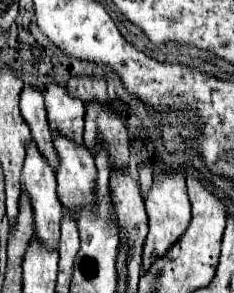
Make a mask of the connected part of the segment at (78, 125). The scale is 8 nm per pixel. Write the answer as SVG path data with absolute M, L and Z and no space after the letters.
M56 82L46 86L46 112L50 130L62 130L74 140L82 140L84 132L84 102L68 94L66 86Z

